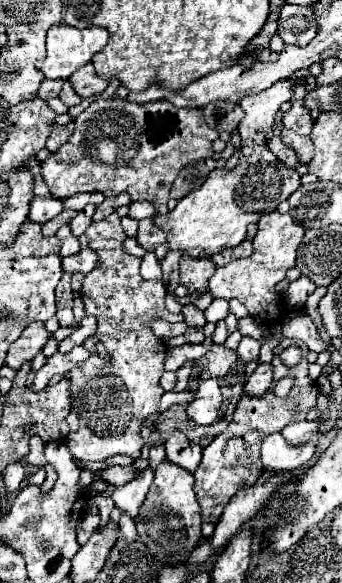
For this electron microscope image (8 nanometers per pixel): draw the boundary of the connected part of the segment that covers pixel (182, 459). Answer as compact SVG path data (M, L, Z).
M173 432L173 436L165 442L165 450L171 464L177 464L189 472L195 472L201 462L201 446L187 442L181 432Z

